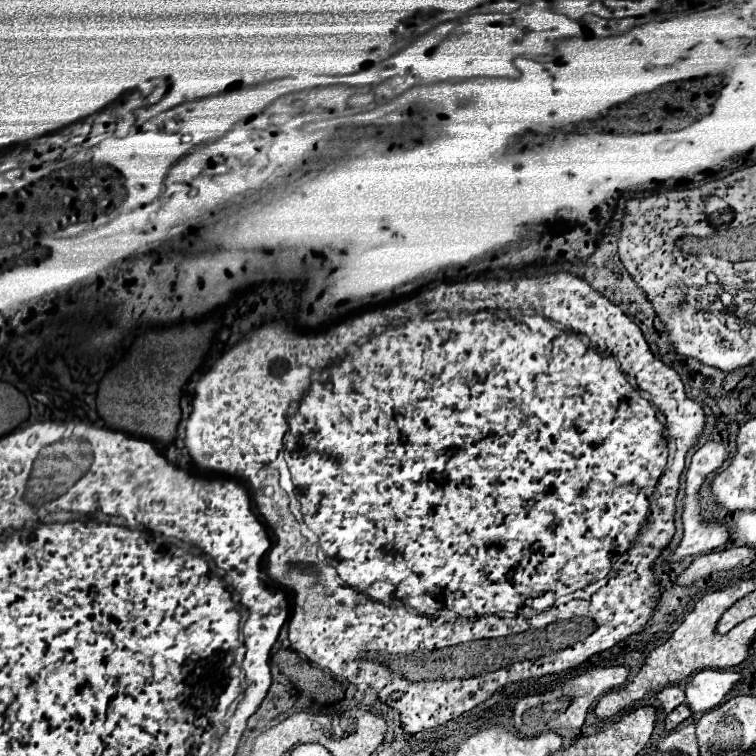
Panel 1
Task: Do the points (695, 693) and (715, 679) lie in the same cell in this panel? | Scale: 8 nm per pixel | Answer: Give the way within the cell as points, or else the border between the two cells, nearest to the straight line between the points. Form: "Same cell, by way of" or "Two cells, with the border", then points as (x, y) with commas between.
Same cell, by way of (704, 689)

